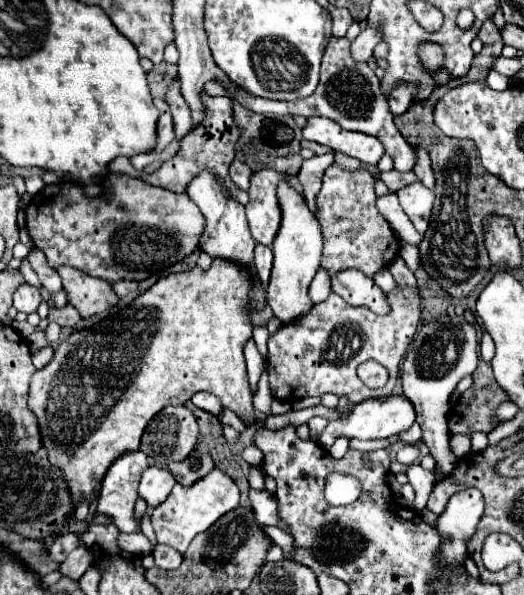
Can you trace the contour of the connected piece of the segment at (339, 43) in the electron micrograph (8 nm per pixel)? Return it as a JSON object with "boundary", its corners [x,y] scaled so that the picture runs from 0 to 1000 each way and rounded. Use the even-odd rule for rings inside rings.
{"boundary":[[[634,61],[618,97],[615,97],[615,118],[611,118],[611,141],[603,148],[603,155],[588,165],[573,165],[573,168],[557,168],[557,171],[531,171],[531,168],[511,168],[511,165],[492,165],[481,161],[466,151],[450,151],[447,145],[427,141],[427,148],[435,151],[439,165],[450,165],[458,175],[466,175],[473,185],[485,188],[523,188],[523,192],[573,192],[580,198],[588,195],[622,195],[637,205],[645,205],[656,218],[676,218],[676,222],[691,222],[691,225],[706,225],[714,232],[721,232],[733,249],[737,259],[748,262],[752,269],[752,286],[760,289],[779,289],[790,279],[790,249],[771,235],[771,229],[760,222],[756,208],[752,208],[752,192],[744,188],[740,178],[740,165],[725,155],[725,134],[714,124],[714,118],[702,108],[687,108],[679,101],[672,101],[668,91],[668,67],[664,64],[641,64]]]}

